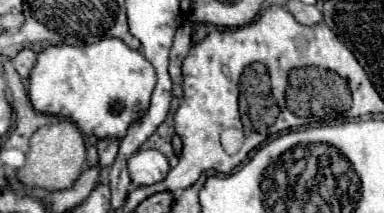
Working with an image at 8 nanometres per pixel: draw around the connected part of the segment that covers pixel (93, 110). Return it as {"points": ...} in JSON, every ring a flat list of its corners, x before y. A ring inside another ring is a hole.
{"points":[[104,38,86,46,52,46,40,52,28,84,32,106,42,114,68,118,70,122,76,122,76,126,88,136,122,140,128,126,148,110,150,94,156,86,156,74,152,70,152,64,142,56,142,52,132,50,118,38]]}

